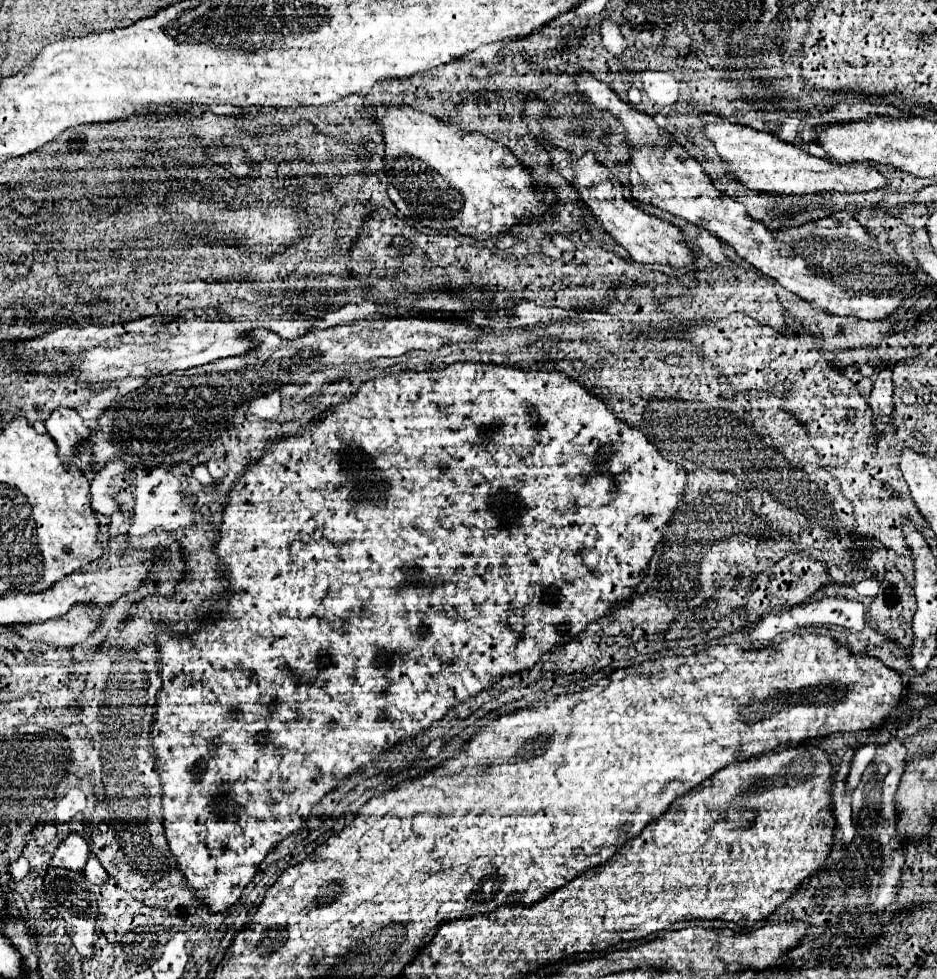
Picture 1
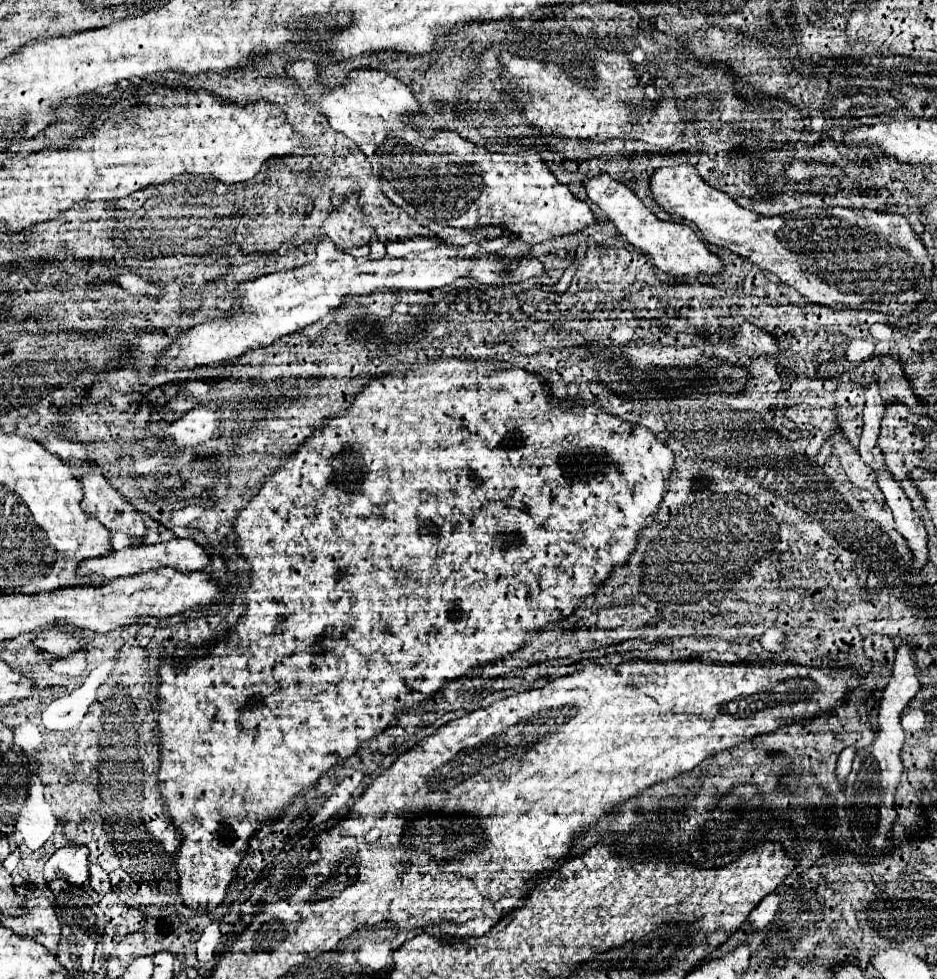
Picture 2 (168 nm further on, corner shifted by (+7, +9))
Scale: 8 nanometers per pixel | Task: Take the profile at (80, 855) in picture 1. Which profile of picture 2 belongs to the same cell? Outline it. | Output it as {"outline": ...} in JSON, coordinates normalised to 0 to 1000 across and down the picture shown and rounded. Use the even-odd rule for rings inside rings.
{"outline":[[[90,863],[64,865],[47,886],[47,898],[70,898],[77,904],[90,904],[94,900],[94,867]]]}

